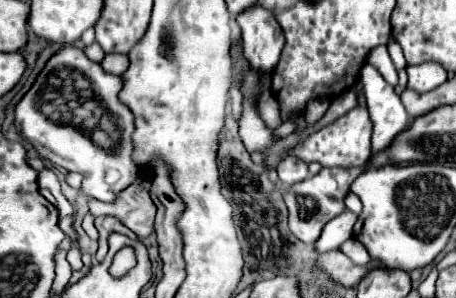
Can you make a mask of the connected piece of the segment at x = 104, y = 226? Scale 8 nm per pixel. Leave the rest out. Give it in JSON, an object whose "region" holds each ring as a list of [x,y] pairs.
{"region":[[[98,216],[94,224],[96,224],[96,230],[98,230],[98,234],[100,234],[100,238],[98,238],[100,248],[98,248],[98,252],[96,252],[98,262],[102,262],[104,256],[106,256],[106,252],[108,252],[108,236],[110,236],[112,232],[120,232],[120,234],[126,234],[128,238],[136,238],[136,234],[134,234],[132,230],[128,230],[128,228],[126,228],[118,218],[114,218],[114,216]]]}

